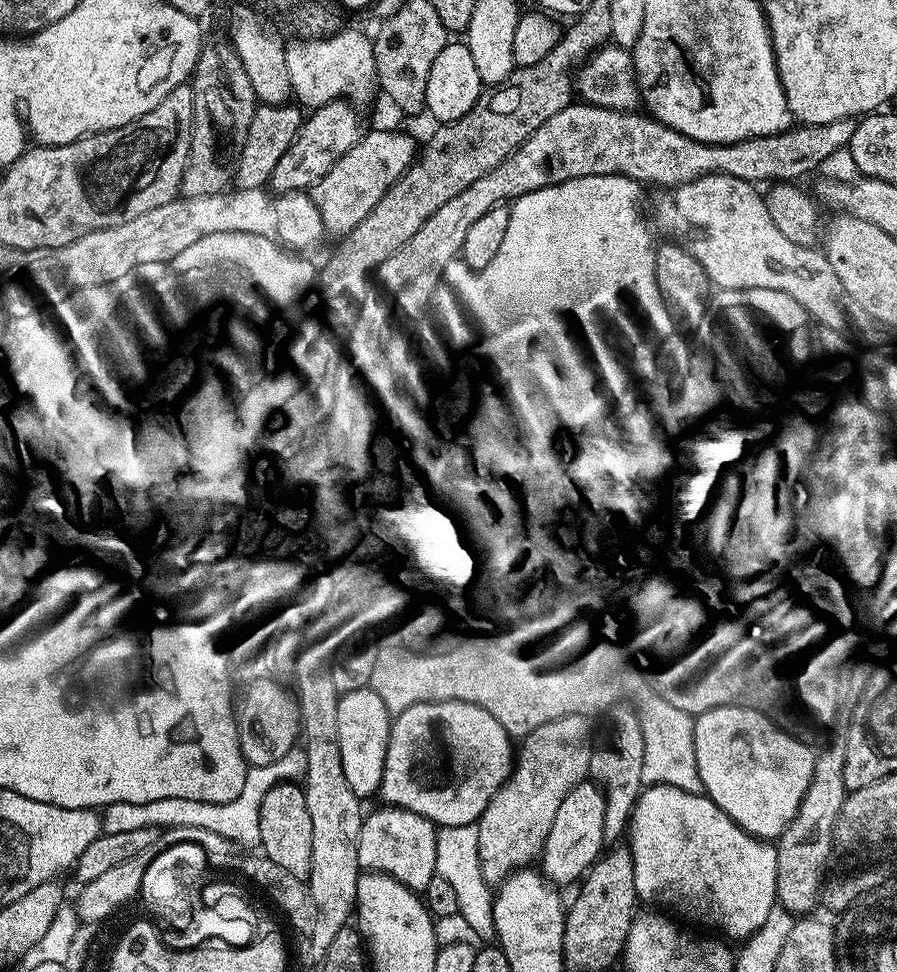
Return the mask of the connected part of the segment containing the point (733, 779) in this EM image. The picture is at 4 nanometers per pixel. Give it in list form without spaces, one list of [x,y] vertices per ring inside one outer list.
[[[731,708],[707,717],[700,726],[702,762],[708,788],[739,820],[760,830],[780,830],[796,813],[796,807],[804,797],[806,786],[812,778],[814,752],[798,738],[790,738],[786,730],[760,712],[745,708]]]

